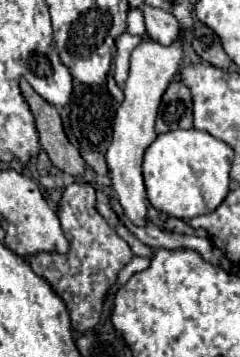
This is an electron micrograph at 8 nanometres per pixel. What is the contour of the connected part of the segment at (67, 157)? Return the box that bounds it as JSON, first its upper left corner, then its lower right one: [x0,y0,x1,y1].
[20,78,86,178]

